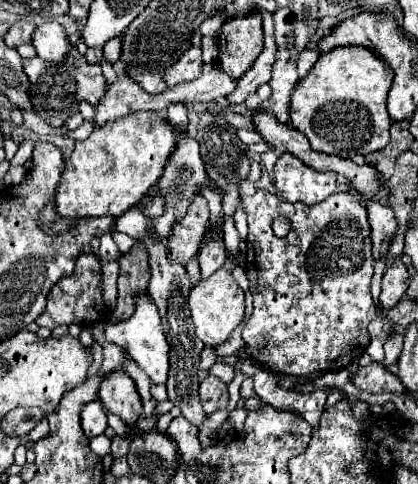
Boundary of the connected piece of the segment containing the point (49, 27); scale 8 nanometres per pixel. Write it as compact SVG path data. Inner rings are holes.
M41 22L31 40L35 52L45 62L63 62L67 58L67 34L59 22Z

